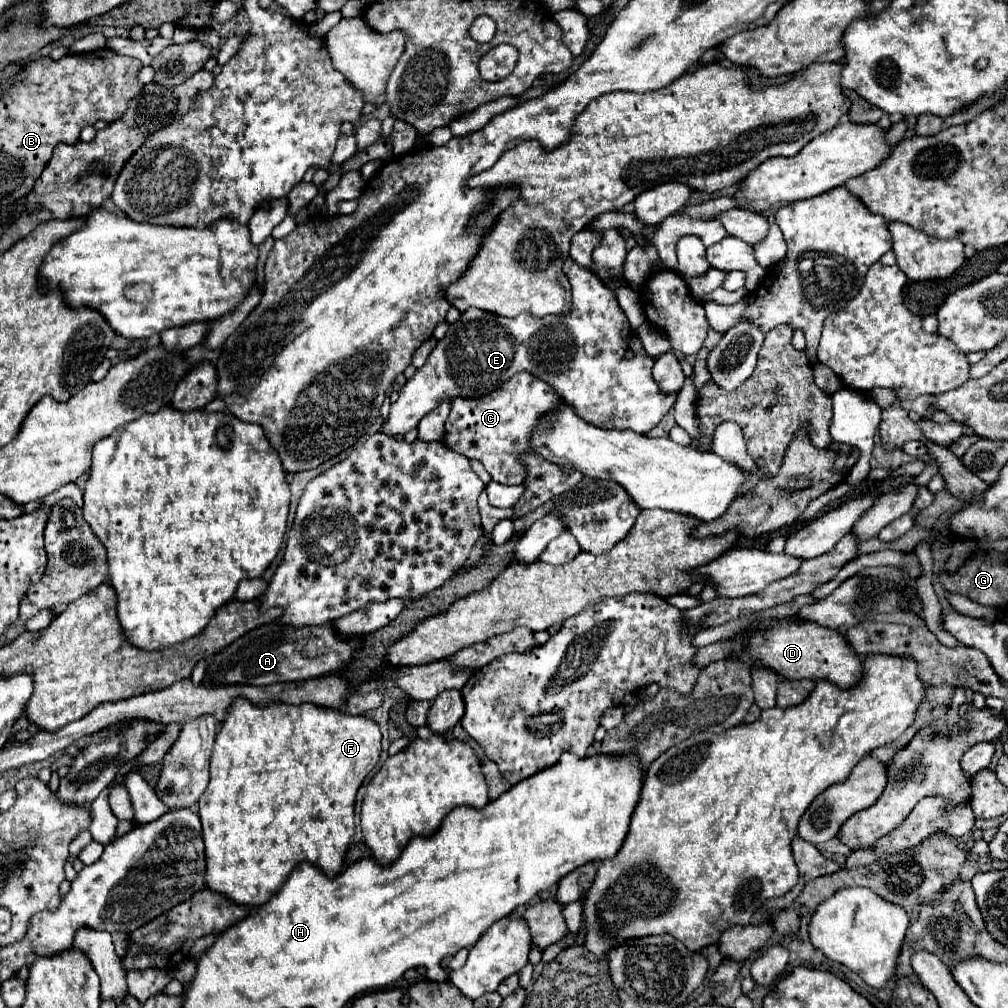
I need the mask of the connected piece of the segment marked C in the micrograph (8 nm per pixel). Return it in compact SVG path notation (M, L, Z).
M518 373L518 377L512 377L506 385L486 397L454 399L452 411L444 425L446 433L442 443L468 459L480 461L496 483L522 485L522 481L526 481L526 465L522 455L534 453L532 431L540 427L540 419L556 407L558 401L562 399L550 385L530 377L530 373Z

